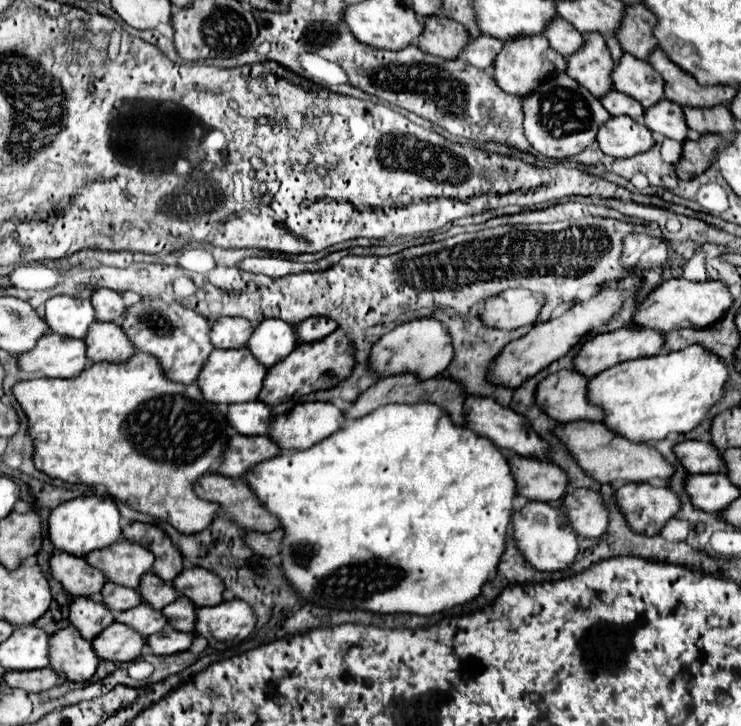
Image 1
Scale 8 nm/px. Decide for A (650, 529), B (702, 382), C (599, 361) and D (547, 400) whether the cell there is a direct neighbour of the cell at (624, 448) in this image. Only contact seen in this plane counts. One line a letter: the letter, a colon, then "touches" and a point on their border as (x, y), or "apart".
A: touches (634, 482)
B: touches (625, 435)
C: apart
D: touches (581, 419)

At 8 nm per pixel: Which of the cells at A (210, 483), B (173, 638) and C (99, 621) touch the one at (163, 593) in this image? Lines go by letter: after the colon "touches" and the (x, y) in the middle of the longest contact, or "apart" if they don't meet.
A: apart
B: apart
C: apart

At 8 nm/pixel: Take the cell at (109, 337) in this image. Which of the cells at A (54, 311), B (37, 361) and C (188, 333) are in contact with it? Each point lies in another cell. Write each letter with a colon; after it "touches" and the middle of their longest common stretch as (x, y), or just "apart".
A: touches (88, 329)
B: touches (86, 351)
C: touches (128, 336)

